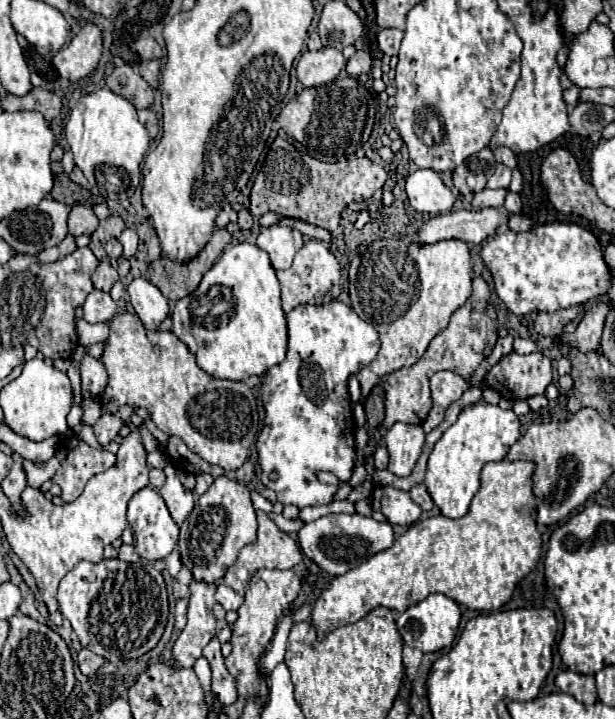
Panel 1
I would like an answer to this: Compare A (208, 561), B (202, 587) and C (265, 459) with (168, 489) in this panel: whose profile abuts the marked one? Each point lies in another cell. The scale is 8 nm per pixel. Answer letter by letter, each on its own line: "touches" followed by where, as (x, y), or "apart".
A: touches (192, 508)
B: apart
C: apart

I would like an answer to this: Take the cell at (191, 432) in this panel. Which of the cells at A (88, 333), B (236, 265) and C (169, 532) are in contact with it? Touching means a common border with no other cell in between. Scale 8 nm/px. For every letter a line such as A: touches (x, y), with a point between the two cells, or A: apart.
A: touches (108, 332)
B: touches (198, 364)
C: apart

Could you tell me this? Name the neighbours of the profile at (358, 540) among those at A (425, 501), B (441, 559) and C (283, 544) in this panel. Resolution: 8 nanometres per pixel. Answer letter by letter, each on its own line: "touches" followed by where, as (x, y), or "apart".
A: apart
B: touches (367, 559)
C: touches (299, 546)

